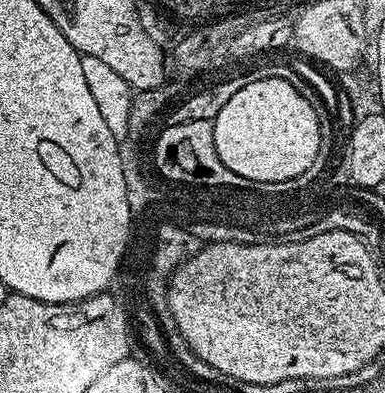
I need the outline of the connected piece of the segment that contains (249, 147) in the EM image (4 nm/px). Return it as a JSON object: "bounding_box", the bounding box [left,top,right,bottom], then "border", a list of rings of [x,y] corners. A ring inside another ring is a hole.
{"bounding_box":[213,78,324,182],"border":[[[259,78],[236,92],[213,120],[216,152],[228,169],[248,180],[286,182],[312,168],[324,143],[322,126],[314,106],[286,78]]]}

